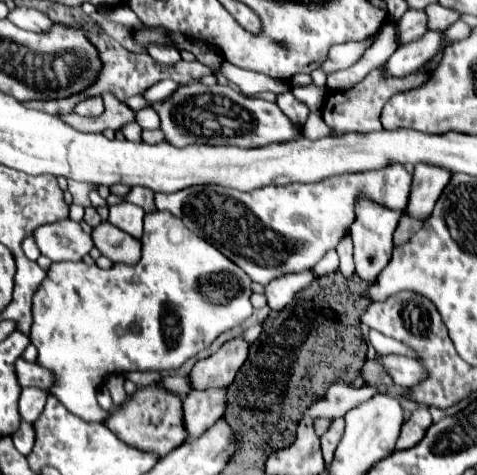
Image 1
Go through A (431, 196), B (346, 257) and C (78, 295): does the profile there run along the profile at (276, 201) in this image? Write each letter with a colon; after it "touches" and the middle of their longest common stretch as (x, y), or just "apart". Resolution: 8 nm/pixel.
A: touches (409, 193)
B: touches (341, 240)
C: touches (208, 242)

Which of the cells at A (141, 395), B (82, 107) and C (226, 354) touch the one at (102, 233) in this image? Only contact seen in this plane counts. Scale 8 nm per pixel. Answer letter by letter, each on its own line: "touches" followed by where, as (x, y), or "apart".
A: apart
B: apart
C: apart

